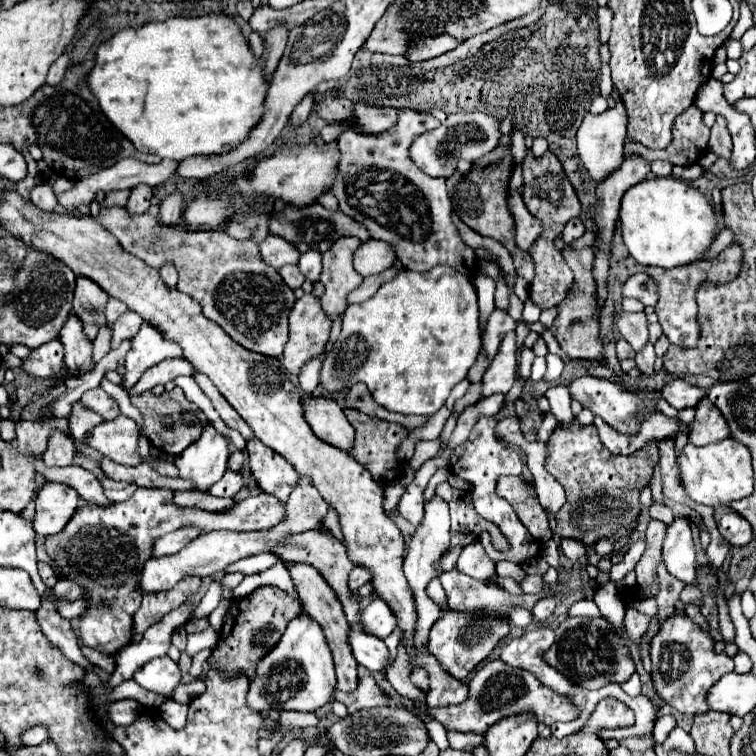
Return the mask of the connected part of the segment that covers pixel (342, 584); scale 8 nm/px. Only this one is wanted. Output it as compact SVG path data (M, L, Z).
M312 529L308 533L304 531L304 533L290 535L286 541L272 547L272 553L276 553L282 561L306 561L306 563L314 565L322 573L322 577L328 581L328 585L334 589L338 601L344 607L344 613L346 613L346 619L348 619L350 627L356 629L356 631L364 631L362 619L360 619L360 603L354 597L354 593L350 591L350 587L348 587L348 575L354 569L354 563L348 559L344 543L340 543L336 537L328 537L328 533L320 533L320 531Z

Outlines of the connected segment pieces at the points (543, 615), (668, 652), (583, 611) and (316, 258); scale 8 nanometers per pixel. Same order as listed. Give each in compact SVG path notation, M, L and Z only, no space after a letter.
M554 597L540 599L540 601L534 605L532 615L534 615L538 621L546 621L546 619L554 613L554 607L556 607L556 599L554 599Z
M672 615L662 621L658 635L652 639L652 683L656 695L682 715L702 715L710 707L706 703L708 689L726 673L734 671L734 661L724 651L714 651L714 639L702 631L688 615Z
M582 599L582 601L576 601L576 603L570 607L568 615L594 615L594 617L596 617L596 615L600 615L600 609L596 607L594 601Z
M316 251L302 253L302 257L298 261L298 267L300 267L300 271L304 273L306 279L316 283L318 277L320 277L320 271L322 271L322 255L316 253Z

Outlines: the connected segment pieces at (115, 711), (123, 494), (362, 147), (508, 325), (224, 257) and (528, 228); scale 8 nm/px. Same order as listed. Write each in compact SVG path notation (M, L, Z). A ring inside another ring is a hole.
M116 701L116 703L110 703L108 707L108 719L114 723L114 725L130 725L134 719L136 719L136 713L140 709L140 703L136 701Z
M130 485L130 487L122 489L122 491L110 491L110 489L106 489L104 493L106 493L106 497L108 497L110 503L118 503L118 501L124 501L124 499L132 497L134 491L136 491L136 485Z
M400 109L398 123L380 133L364 135L353 130L344 132L338 140L342 163L332 187L342 213L364 223L374 239L390 243L410 271L430 271L436 265L448 265L468 279L476 277L476 255L460 239L456 225L450 219L452 203L442 177L430 177L414 165L408 155L412 141L440 125L432 115Z
M500 309L492 311L492 315L488 317L488 327L486 327L484 339L482 339L488 359L492 359L492 355L496 355L496 349L500 347L504 333L514 331L514 329L516 329L516 321L506 311L500 311Z
M104 207L96 221L118 239L124 251L140 257L154 269L168 263L174 265L178 271L178 291L196 299L204 315L218 323L238 345L268 357L282 355L288 341L288 313L296 297L280 273L262 261L252 239L238 241L224 231L162 231L156 217L148 213L130 215L126 207Z
M520 191L508 193L508 207L516 219L516 243L520 245L520 249L528 251L540 237L542 223L526 209Z

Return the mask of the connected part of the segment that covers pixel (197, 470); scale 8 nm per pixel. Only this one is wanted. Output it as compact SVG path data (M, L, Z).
M208 421L200 439L184 449L184 453L174 459L174 465L182 479L190 479L200 491L208 491L226 473L228 455L228 439Z

